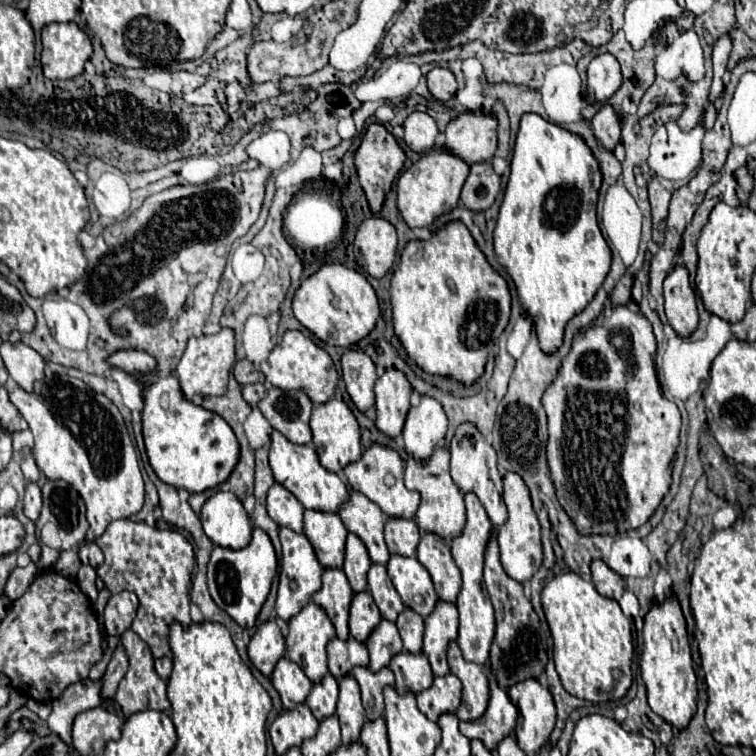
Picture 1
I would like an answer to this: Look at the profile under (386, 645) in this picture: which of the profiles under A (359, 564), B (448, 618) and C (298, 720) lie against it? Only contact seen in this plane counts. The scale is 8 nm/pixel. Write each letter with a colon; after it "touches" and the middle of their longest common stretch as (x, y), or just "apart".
A: apart
B: apart
C: apart

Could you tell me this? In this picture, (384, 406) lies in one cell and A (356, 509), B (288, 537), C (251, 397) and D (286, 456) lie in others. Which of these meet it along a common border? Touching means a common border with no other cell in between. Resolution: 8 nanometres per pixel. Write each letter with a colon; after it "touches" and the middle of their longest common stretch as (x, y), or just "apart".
A: apart
B: apart
C: apart
D: apart

